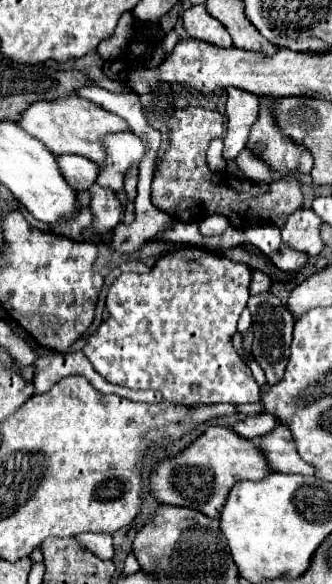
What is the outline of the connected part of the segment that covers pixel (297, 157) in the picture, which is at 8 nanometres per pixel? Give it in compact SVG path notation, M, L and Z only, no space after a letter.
M260 97L260 103L262 103L260 119L252 125L246 149L250 149L260 159L268 161L270 167L274 171L278 171L280 175L310 173L310 169L312 169L310 151L292 143L292 139L280 131L280 127L276 125L276 121L272 117L272 103L276 103L276 99Z

